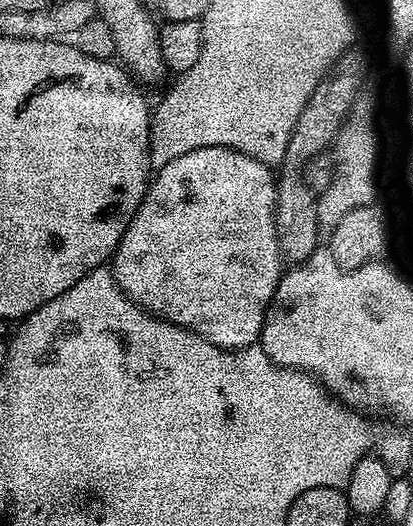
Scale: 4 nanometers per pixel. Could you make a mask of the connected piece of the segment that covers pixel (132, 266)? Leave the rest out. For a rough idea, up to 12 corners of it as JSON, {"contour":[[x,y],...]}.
{"contour":[[168,160],[111,269],[134,302],[252,347],[281,284],[274,168]]}

